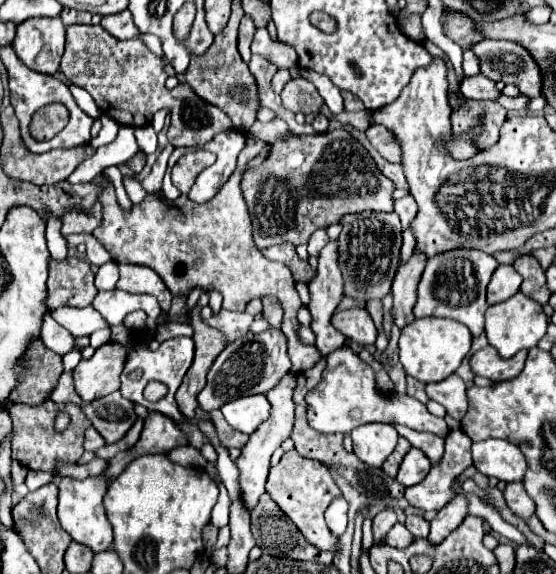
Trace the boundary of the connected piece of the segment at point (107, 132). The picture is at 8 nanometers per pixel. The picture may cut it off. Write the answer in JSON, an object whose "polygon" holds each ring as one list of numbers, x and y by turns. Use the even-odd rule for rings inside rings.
{"polygon":[[106,114,100,116,100,122,102,122,102,130,100,130,100,134,98,134,96,138,90,140,90,146,94,146,94,148,110,144,110,140,114,140,114,138,118,136,118,128,120,128,118,122,112,120,112,118,106,116]]}

